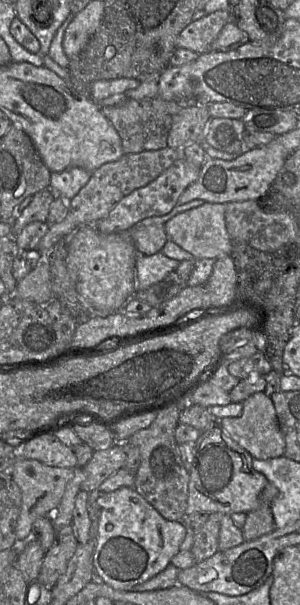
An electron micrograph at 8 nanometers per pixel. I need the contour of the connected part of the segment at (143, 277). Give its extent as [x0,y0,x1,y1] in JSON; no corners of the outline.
[135,251,179,290]

